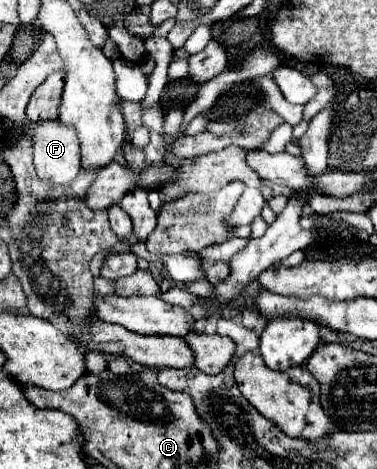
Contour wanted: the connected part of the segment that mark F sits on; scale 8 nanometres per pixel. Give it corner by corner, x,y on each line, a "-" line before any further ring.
59,119
55,121
41,121
33,131
33,147
35,147
35,169
37,177
47,185
67,185
75,181
81,171
81,155
79,155
79,141
73,129
63,127

